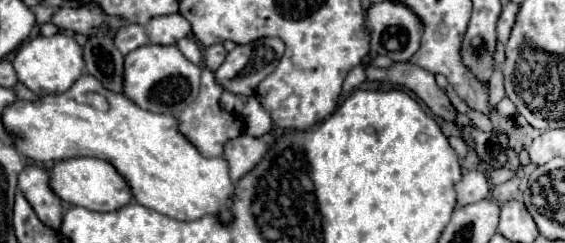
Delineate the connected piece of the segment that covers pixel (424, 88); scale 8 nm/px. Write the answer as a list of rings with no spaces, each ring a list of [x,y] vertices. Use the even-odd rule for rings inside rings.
[[[393,63],[389,69],[375,69],[367,65],[367,79],[379,83],[399,85],[415,93],[435,115],[441,115],[447,121],[455,119],[455,107],[447,95],[437,87],[435,75],[413,65],[413,63]]]

